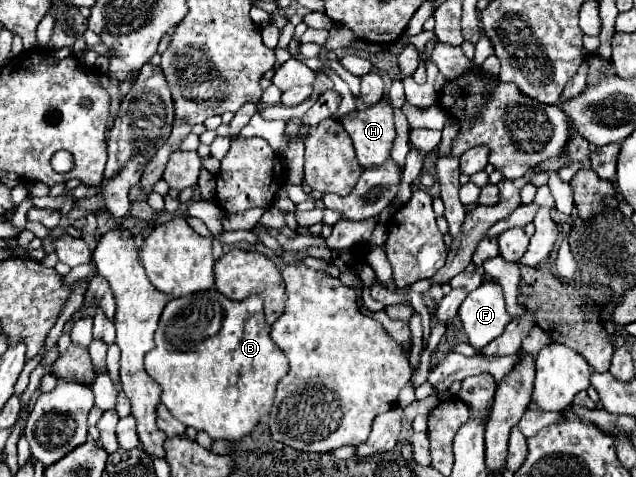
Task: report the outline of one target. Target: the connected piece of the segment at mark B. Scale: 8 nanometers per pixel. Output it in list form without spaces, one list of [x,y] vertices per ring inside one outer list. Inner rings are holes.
[[[212,288],[196,292],[194,296],[170,300],[160,316],[154,344],[156,346],[144,356],[144,368],[162,386],[162,404],[184,426],[210,434],[214,442],[240,442],[248,436],[258,422],[270,414],[276,384],[288,372],[286,356],[278,352],[270,338],[270,326],[264,320],[260,296],[248,296],[242,302],[234,302]]]

